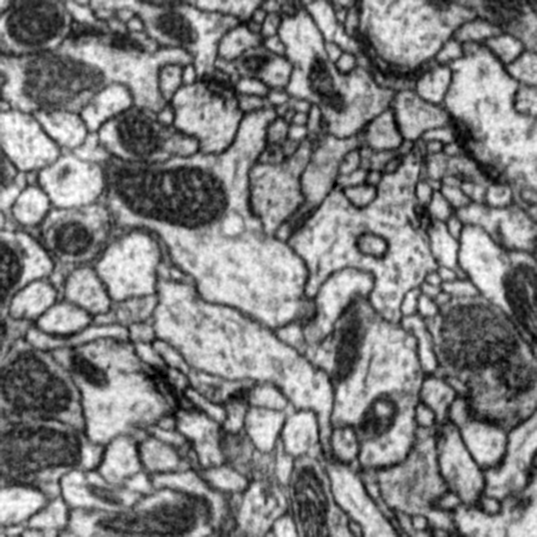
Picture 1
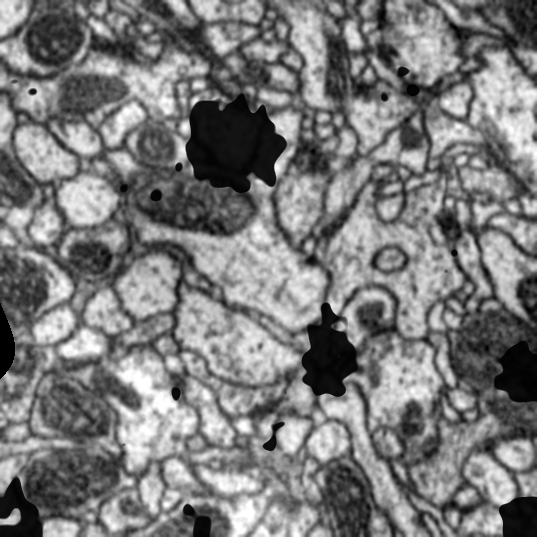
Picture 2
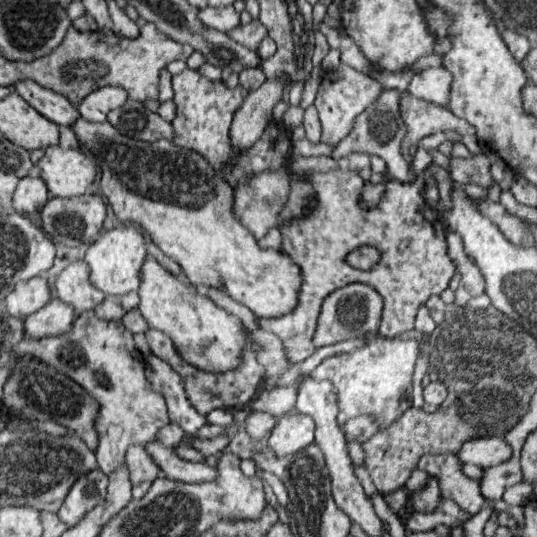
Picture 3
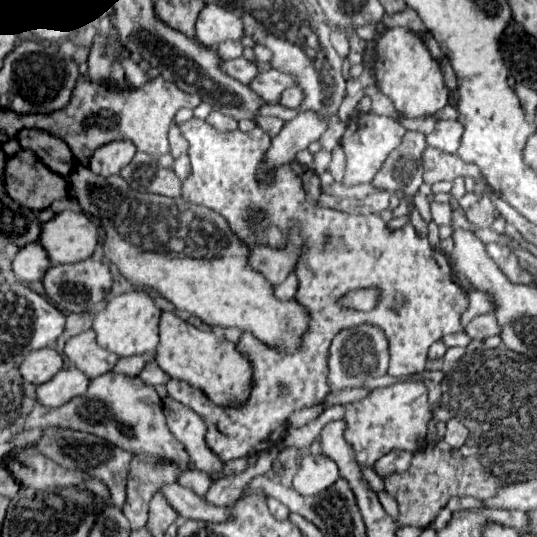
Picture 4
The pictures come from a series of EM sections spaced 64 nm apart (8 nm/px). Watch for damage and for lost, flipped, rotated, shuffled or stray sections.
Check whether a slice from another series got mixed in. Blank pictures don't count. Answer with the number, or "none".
none

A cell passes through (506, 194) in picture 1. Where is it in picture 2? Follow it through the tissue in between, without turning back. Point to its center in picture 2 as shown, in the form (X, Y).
(533, 206)

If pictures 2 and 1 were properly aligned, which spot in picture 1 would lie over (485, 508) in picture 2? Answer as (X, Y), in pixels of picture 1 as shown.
(457, 510)

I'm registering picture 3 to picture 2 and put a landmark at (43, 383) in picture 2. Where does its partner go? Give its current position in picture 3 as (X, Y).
(12, 356)

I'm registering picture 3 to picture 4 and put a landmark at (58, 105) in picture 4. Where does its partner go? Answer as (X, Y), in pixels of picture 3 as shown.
(45, 54)

